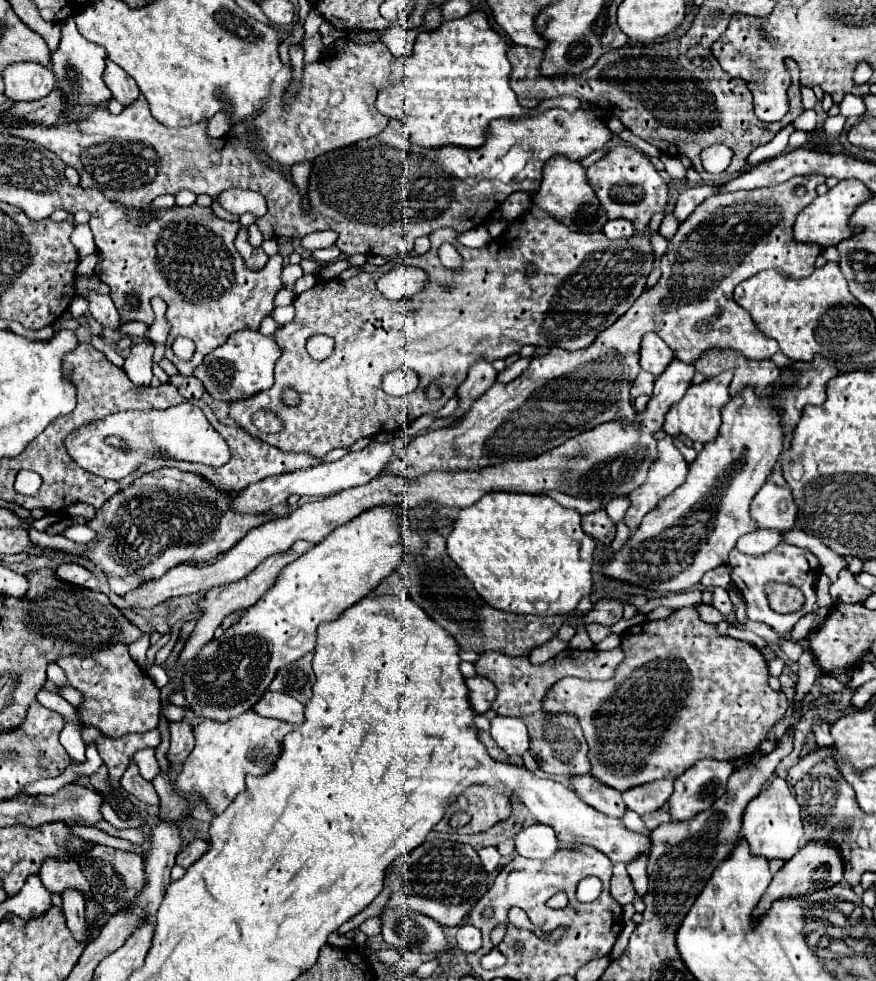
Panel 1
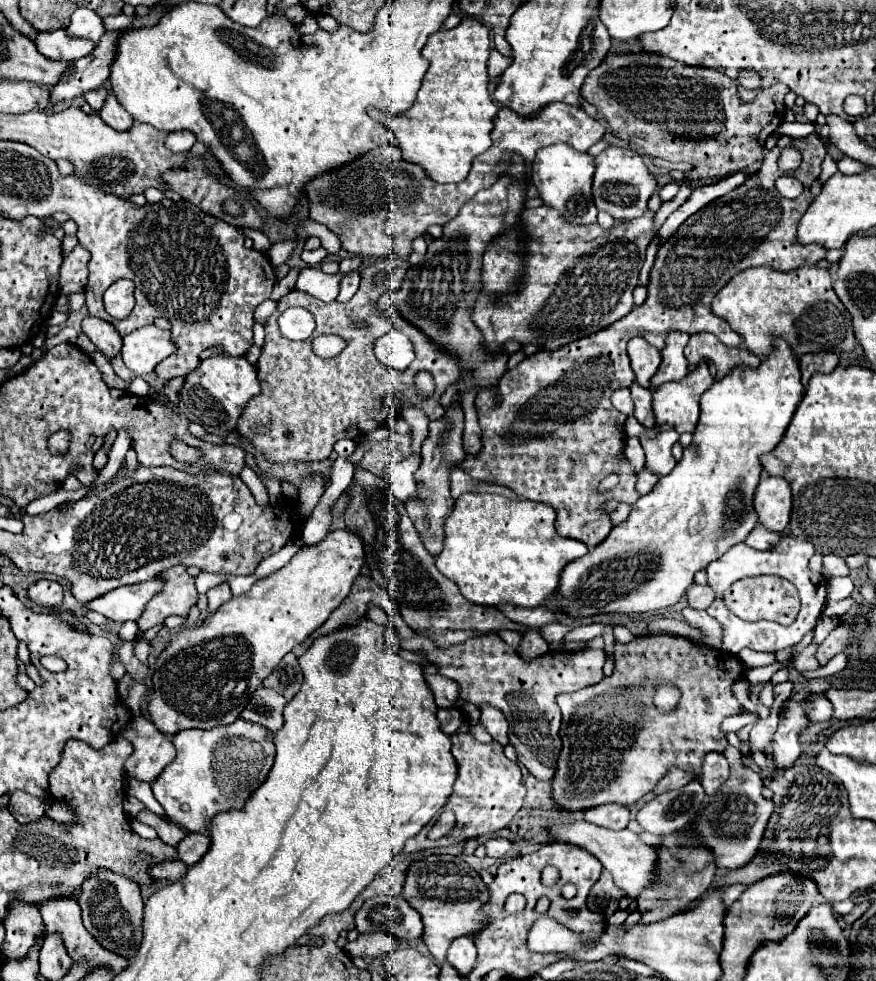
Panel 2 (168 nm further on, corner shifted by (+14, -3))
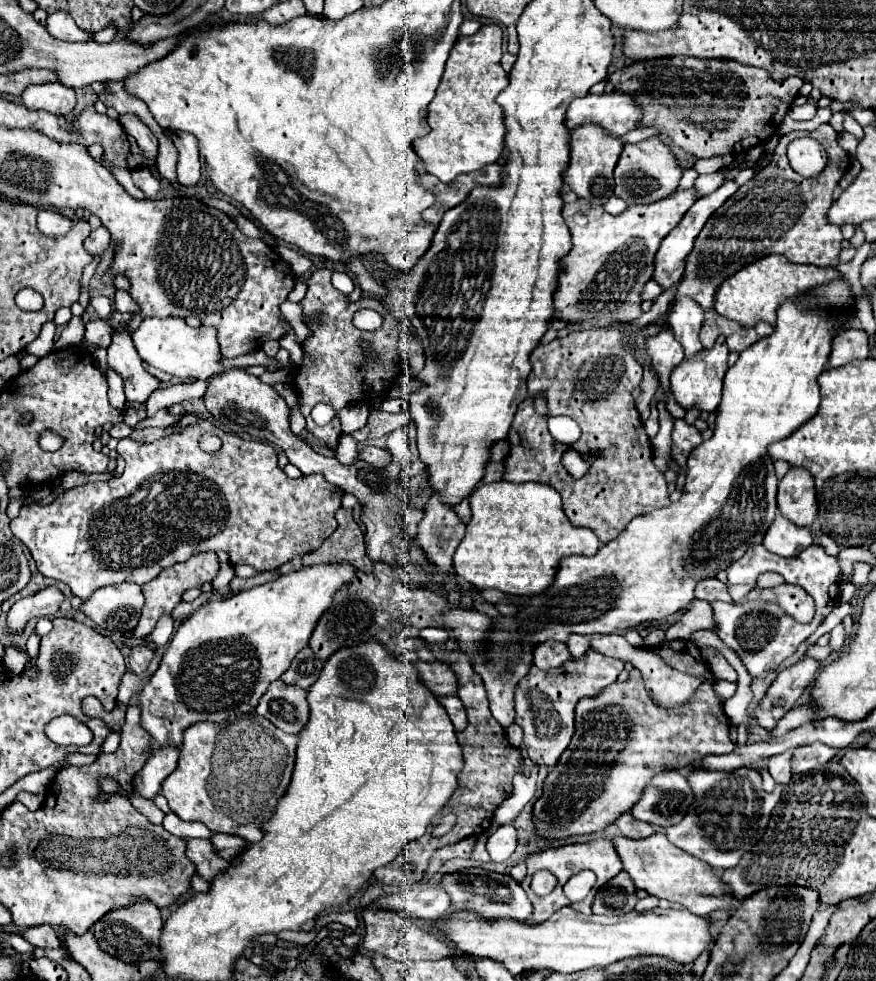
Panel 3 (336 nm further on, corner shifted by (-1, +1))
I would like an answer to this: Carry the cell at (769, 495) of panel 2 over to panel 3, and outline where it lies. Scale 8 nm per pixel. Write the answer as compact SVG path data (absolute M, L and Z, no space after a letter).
M791 468L779 480L779 512L797 526L811 526L817 516L817 492L807 468Z

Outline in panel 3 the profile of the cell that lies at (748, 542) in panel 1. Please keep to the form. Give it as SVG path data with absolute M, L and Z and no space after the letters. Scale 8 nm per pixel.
M781 514L775 516L775 522L769 526L763 538L763 546L769 552L783 556L783 558L791 558L811 544L813 544L811 530L795 526L791 520L783 518Z

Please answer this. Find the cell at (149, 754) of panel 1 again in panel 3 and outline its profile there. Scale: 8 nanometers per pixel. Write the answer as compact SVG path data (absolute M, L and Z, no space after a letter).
M167 814L163 818L163 826L171 834L181 836L181 838L211 838L211 830L207 830L207 826L199 822L185 822L177 818L175 814Z

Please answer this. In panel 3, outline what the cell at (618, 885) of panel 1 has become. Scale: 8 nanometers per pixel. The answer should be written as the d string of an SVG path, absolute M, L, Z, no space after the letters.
M621 872L597 890L591 910L593 914L607 914L607 916L609 914L627 914L635 908L637 900L639 898L635 894L635 886L629 874Z

